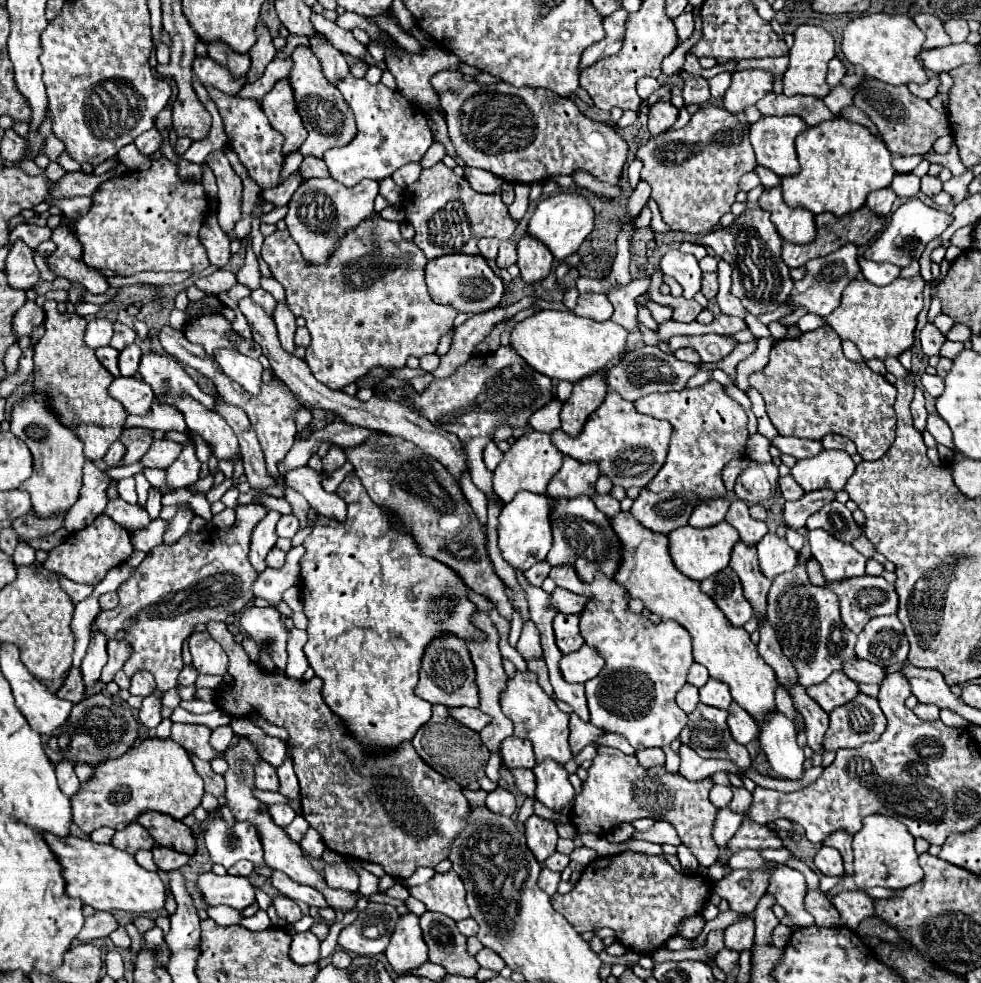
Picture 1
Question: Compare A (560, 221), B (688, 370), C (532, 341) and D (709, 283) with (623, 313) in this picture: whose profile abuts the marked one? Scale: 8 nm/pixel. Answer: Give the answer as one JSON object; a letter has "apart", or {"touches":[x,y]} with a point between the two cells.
{"A":"apart","B":{"touches":[634,348]},"C":{"touches":[622,327]},"D":"apart"}

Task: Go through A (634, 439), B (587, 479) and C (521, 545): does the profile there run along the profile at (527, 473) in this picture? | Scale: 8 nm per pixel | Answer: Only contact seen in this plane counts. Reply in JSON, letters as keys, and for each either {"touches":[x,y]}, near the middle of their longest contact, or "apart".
{"A":{"touches":[554,445]},"B":{"touches":[554,474]},"C":{"touches":[528,491]}}

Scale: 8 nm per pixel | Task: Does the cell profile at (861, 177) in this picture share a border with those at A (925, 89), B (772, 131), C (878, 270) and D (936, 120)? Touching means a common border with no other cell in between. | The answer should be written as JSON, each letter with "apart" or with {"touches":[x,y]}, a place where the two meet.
{"A":"apart","B":{"touches":[796,155]},"C":"apart","D":{"touches":[885,145]}}

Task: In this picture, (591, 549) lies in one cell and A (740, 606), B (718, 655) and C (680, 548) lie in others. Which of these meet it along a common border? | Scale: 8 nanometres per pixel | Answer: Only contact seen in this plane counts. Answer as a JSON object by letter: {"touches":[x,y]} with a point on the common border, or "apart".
{"A":"apart","B":{"touches":[621,546]},"C":"apart"}

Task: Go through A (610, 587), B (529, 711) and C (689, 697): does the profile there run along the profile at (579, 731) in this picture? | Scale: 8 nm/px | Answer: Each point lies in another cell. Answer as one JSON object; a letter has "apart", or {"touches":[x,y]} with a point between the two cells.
{"A":{"touches":[598,727]},"B":{"touches":[569,737]},"C":"apart"}

